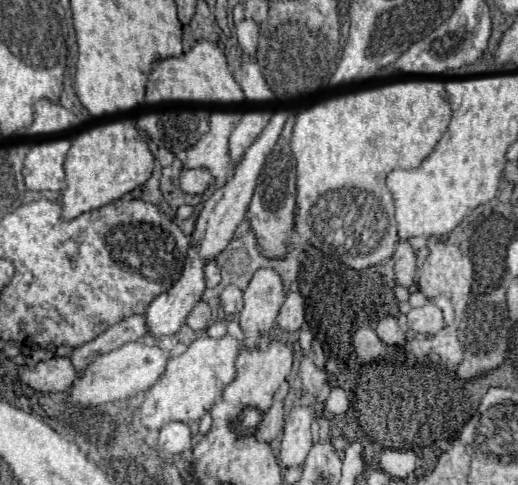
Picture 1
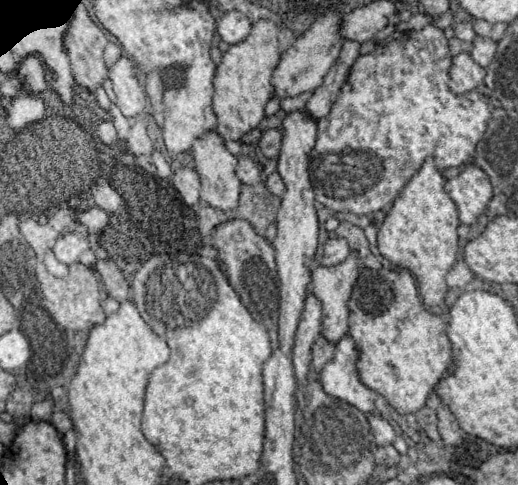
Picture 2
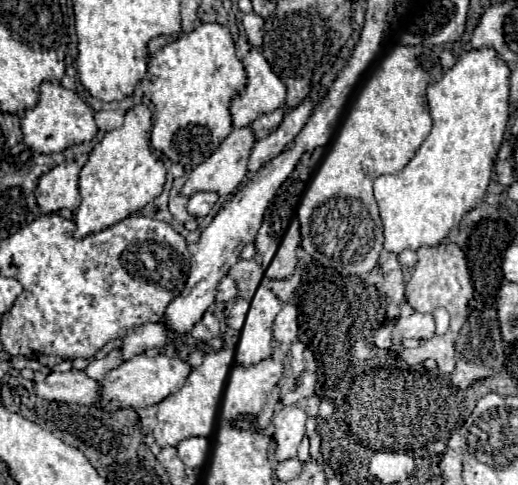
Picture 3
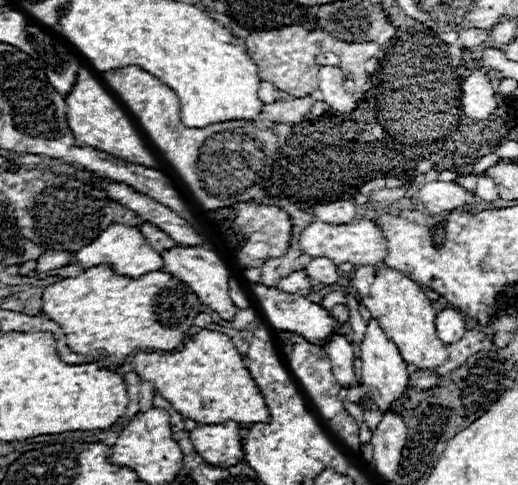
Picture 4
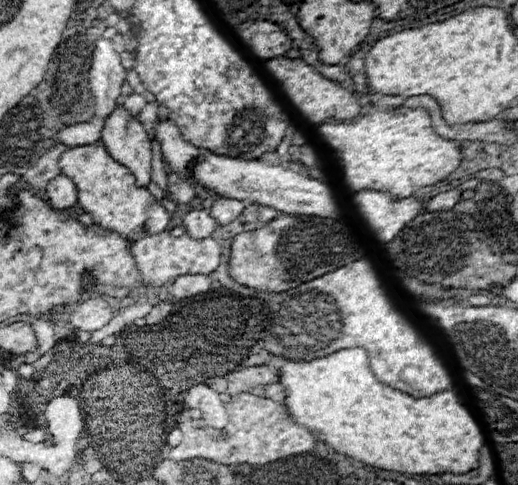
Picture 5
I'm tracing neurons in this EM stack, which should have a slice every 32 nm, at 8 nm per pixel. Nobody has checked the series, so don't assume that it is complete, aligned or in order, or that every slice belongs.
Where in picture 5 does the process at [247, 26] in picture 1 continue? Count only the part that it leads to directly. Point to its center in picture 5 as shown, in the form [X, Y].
[447, 200]

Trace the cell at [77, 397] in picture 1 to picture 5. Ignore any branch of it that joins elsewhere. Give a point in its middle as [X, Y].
[127, 140]

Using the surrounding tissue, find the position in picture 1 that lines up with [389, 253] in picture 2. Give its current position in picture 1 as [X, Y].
[146, 154]

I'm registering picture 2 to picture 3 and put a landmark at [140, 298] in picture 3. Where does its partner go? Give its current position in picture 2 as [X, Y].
[341, 136]

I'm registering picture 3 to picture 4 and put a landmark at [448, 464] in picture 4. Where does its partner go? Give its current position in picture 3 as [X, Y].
[52, 447]

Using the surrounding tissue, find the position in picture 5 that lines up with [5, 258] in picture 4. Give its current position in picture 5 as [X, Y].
[498, 195]

